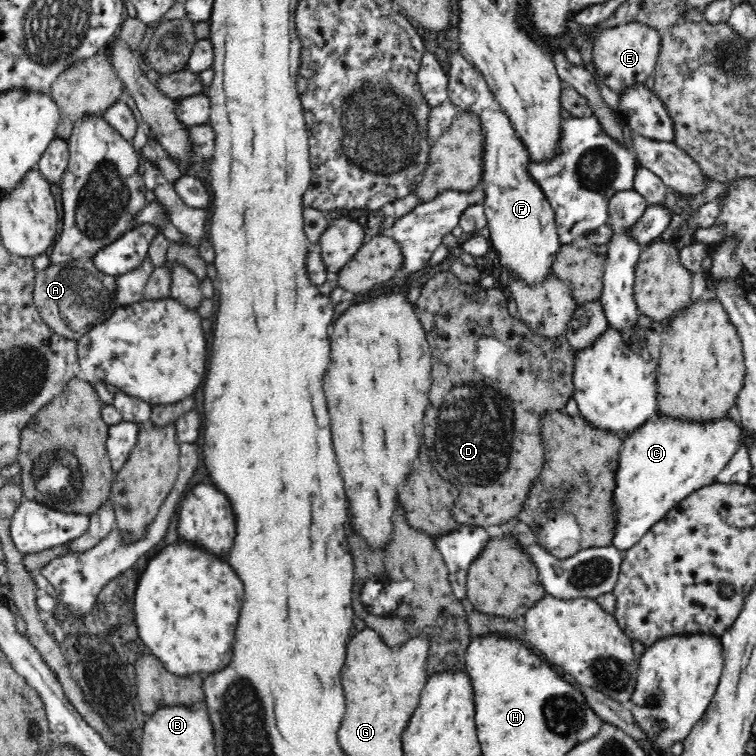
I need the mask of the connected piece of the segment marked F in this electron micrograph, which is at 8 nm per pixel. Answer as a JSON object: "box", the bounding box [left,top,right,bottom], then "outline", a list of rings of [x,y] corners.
{"box":[446,49,561,283],"outline":[[[448,49],[446,60],[448,100],[460,110],[477,115],[483,136],[480,187],[484,196],[483,211],[490,229],[489,242],[498,250],[510,274],[516,273],[528,283],[537,283],[552,271],[555,254],[561,245],[554,209],[528,169],[531,160],[526,143],[518,137],[510,117],[494,97],[484,75],[459,50]]]}

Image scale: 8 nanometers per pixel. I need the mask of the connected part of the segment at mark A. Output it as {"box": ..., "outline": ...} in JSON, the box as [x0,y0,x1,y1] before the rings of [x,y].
{"box":[33,259,118,341],"outline":[[[72,259],[60,264],[51,262],[44,269],[35,269],[33,301],[51,329],[75,341],[91,324],[106,320],[118,306],[115,300],[114,277],[100,271],[92,259]]]}

